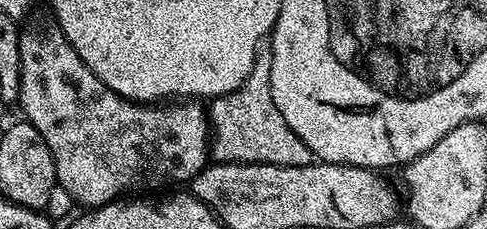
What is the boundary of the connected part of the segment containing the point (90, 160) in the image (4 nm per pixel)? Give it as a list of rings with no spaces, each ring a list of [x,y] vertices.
[[[52,30],[47,32],[46,35],[29,35],[29,33],[25,33],[21,36],[19,41],[21,80],[19,81],[17,103],[19,108],[21,107],[22,113],[25,114],[22,116],[32,127],[39,129],[39,137],[43,137],[43,141],[47,141],[47,149],[51,149],[51,157],[55,165],[57,185],[62,192],[65,190],[75,202],[82,203],[82,208],[92,209],[102,207],[104,203],[120,200],[122,196],[129,193],[124,193],[124,191],[129,191],[132,187],[161,187],[164,183],[188,184],[207,166],[207,156],[211,151],[211,128],[206,108],[200,102],[181,101],[176,105],[146,105],[144,103],[135,103],[131,99],[125,99],[119,93],[112,91],[107,85],[103,85],[103,81],[99,77],[95,77],[95,73],[91,73],[91,69],[87,69],[87,65],[83,65],[79,53],[75,53],[75,49],[66,41],[60,30]]]

